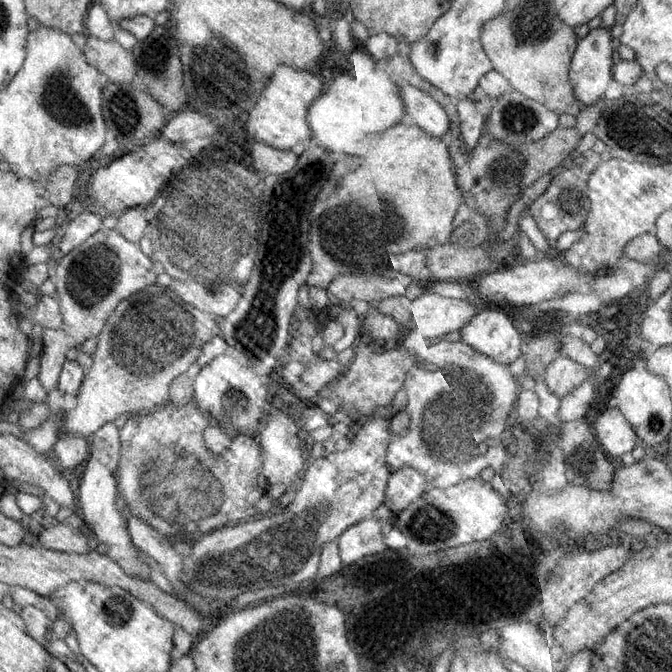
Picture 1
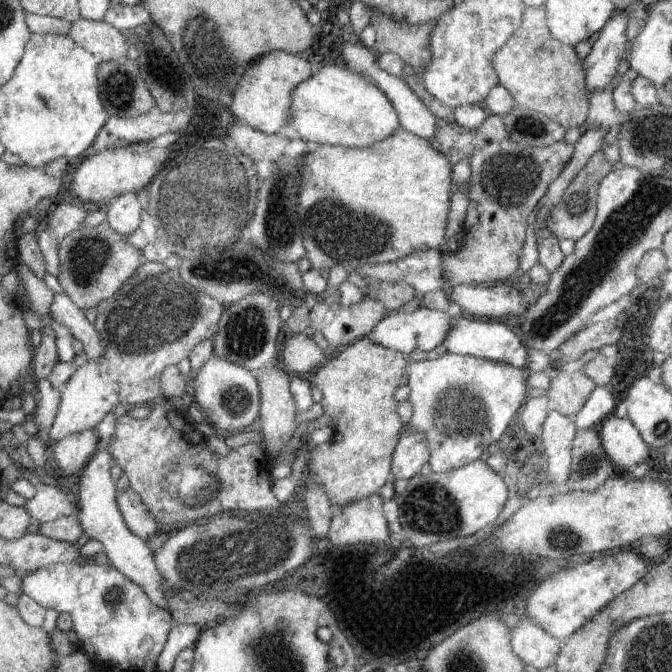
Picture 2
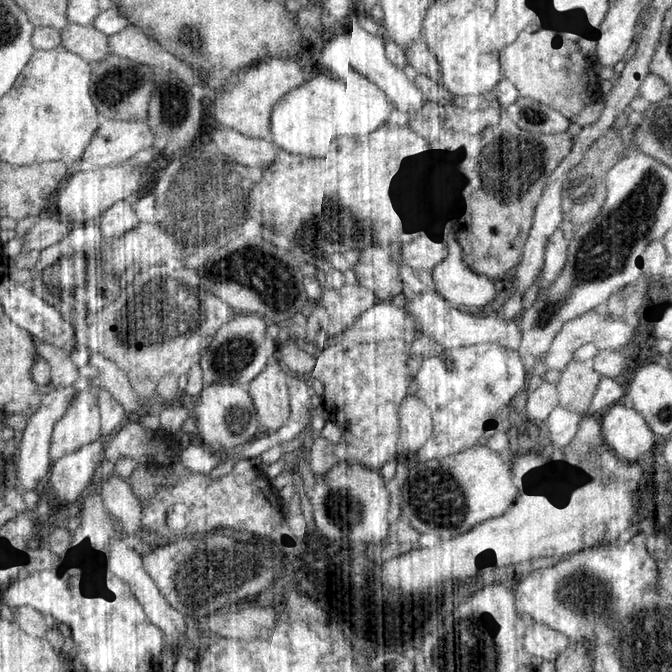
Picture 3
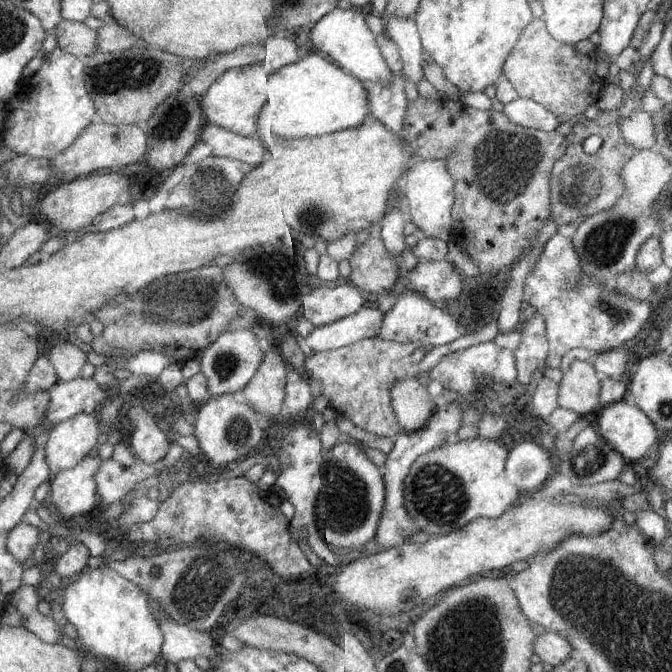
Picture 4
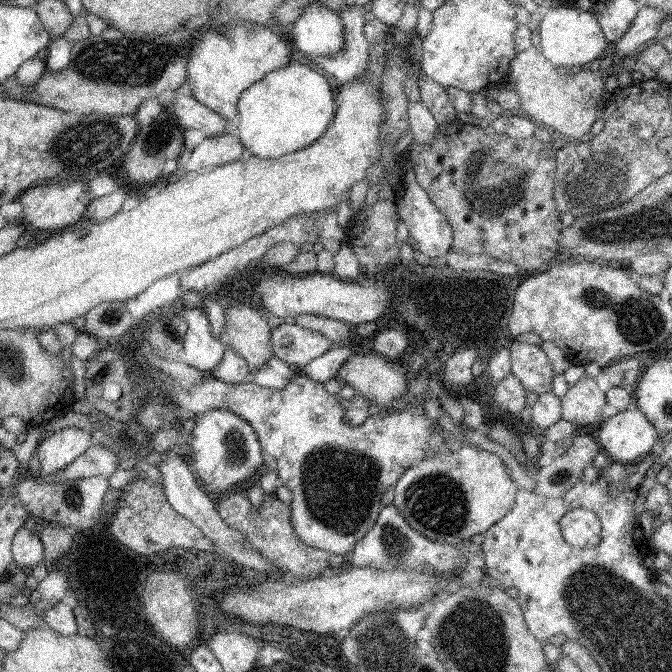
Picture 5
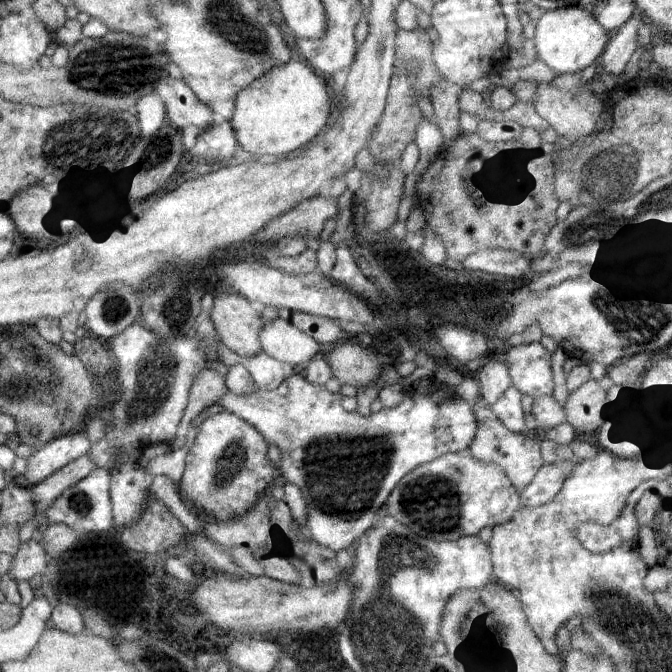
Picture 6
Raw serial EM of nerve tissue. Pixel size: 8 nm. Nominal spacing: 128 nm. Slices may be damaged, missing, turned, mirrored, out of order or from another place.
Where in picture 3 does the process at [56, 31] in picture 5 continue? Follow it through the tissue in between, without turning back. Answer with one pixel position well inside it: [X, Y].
[94, 45]

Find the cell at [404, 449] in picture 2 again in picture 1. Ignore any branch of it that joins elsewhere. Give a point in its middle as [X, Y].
[406, 485]

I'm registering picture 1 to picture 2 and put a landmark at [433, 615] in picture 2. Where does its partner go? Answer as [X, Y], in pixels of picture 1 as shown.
[437, 627]

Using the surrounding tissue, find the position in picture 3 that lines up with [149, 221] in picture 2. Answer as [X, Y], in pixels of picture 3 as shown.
[148, 230]

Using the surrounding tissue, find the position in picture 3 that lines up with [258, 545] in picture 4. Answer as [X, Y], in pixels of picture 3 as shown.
[256, 543]

